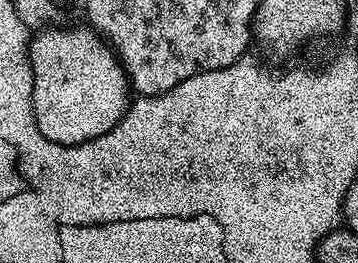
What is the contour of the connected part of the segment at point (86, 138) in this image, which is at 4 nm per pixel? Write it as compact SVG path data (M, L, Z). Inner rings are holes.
M88 25L72 26L38 29L29 44L35 124L60 146L83 144L111 132L131 101L129 79L112 46Z

